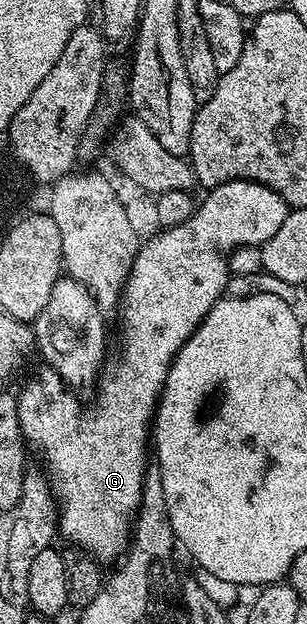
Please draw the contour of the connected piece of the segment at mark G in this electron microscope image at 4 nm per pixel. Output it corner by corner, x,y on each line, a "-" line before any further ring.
236,179
235,181
227,181
223,185
212,188
208,192
209,195
205,200
196,204
193,216
183,225
178,227
166,227
158,230
158,235
153,235
149,240
142,242
137,249
137,255
133,258
133,264
129,270
129,276
125,282
125,290
123,298
119,304
119,316
121,315
121,327
125,330
125,348
121,351
121,364
118,365
117,371
113,367
106,366
100,372
99,382
96,384
97,400
86,409
85,415
81,412
81,403
76,394
70,388
66,387
65,382
59,377
59,373
55,373
55,369
48,365
41,365
41,368
22,385
21,391
16,392
17,396
17,412
19,413
19,429
21,437
25,440
30,448
33,447
37,451
41,451
41,455
45,458
44,470
47,472
47,478
55,492
56,498
59,500
59,535
65,538
66,544
72,545
74,548
81,548
82,551
88,552
96,560
107,565
112,559
120,560
125,555
130,544
131,528
134,525
134,518
141,504
141,494
143,493
144,469
147,460
151,455
151,428
155,422
155,412
161,397
161,390
165,387
167,381
167,373
169,366
173,363
173,358
179,353
179,349
183,349
183,345
195,333
195,329
207,317
207,313
215,306
218,299
226,294
226,280
224,278
217,279
217,275
213,272
213,267
209,263
205,263
205,259
201,255
209,255
218,247
224,253
233,251
234,248
253,246
260,248
271,237
275,237
275,233
279,233
279,225
283,225
283,221
290,213
290,207
283,201
283,197
279,197
279,193
275,193
269,187
264,187
261,183
252,183
246,179

